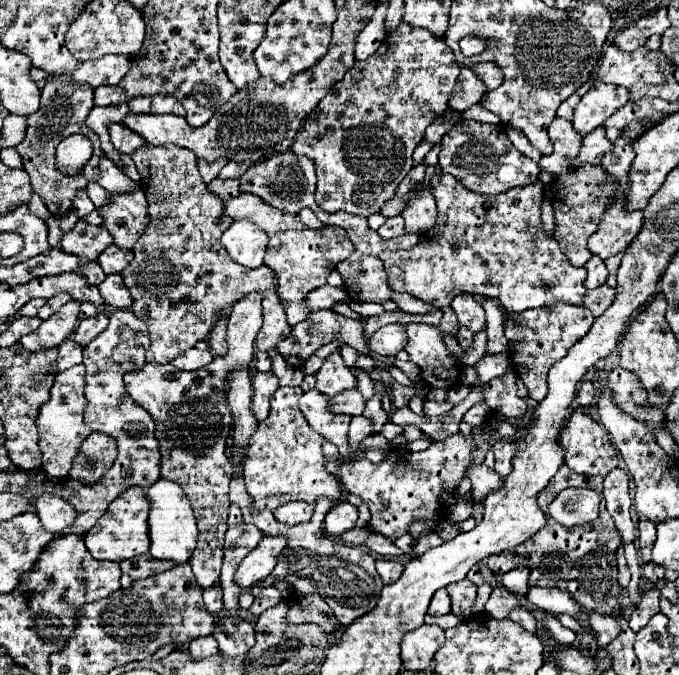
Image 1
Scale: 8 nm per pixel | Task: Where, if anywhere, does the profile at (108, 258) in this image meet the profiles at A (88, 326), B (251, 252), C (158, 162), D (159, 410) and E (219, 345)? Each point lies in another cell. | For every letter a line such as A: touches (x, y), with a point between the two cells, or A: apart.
A: apart
B: apart
C: touches (129, 262)
D: apart
E: apart

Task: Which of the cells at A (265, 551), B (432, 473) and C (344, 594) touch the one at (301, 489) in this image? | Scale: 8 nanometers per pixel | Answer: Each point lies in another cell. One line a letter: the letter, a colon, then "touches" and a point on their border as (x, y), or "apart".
A: apart
B: touches (331, 472)
C: touches (251, 496)

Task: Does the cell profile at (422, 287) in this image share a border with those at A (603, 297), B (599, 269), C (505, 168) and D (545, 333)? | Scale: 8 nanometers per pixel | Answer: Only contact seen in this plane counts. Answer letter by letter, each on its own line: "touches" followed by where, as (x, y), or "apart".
A: touches (584, 297)
B: touches (585, 278)
C: touches (481, 192)
D: touches (547, 305)

